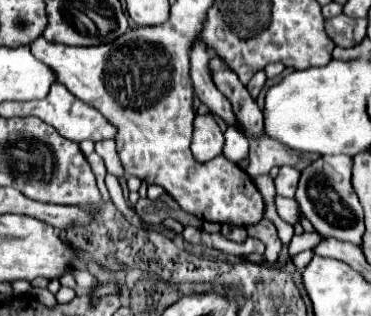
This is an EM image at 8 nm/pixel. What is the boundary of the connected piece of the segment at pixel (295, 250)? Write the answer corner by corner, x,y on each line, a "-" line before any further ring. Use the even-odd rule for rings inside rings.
305,232
301,236
293,236
293,240
289,244
289,254
295,256
295,254
299,254
303,250
313,250
319,242
321,242
321,234
317,234
317,232
313,232
313,234

